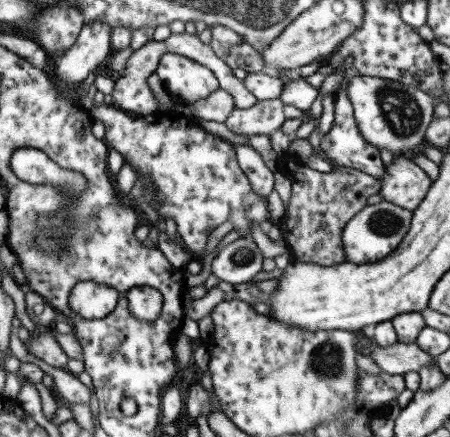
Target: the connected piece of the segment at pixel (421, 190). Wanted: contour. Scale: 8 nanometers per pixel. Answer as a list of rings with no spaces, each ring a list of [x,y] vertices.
[[[399,156],[385,167],[379,184],[379,195],[383,196],[383,201],[414,211],[433,182],[417,163]]]

